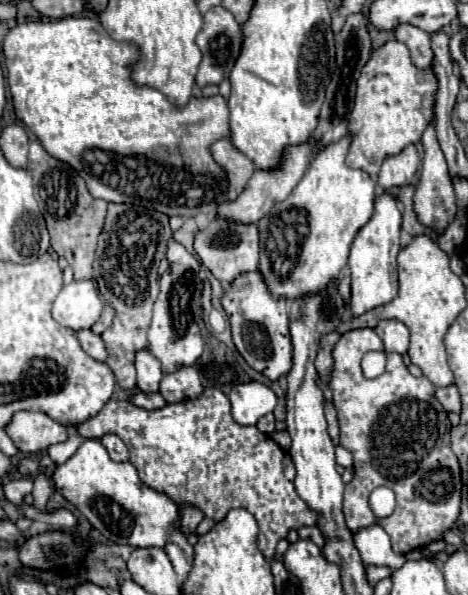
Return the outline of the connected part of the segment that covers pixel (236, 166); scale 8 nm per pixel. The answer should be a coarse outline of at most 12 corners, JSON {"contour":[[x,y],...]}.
{"contour":[[231,140],[211,146],[227,170],[229,200],[235,202],[255,172],[255,164]]}

